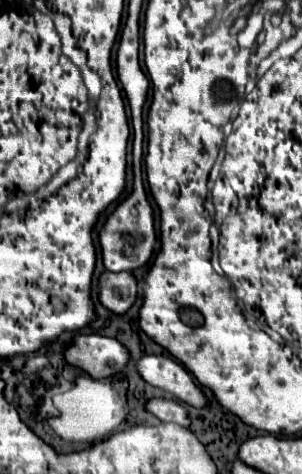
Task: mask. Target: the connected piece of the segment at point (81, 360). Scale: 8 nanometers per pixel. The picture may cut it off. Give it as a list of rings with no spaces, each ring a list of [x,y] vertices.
[[[80,334],[64,350],[68,364],[82,368],[92,378],[116,374],[128,362],[128,350],[114,338],[100,334]]]

